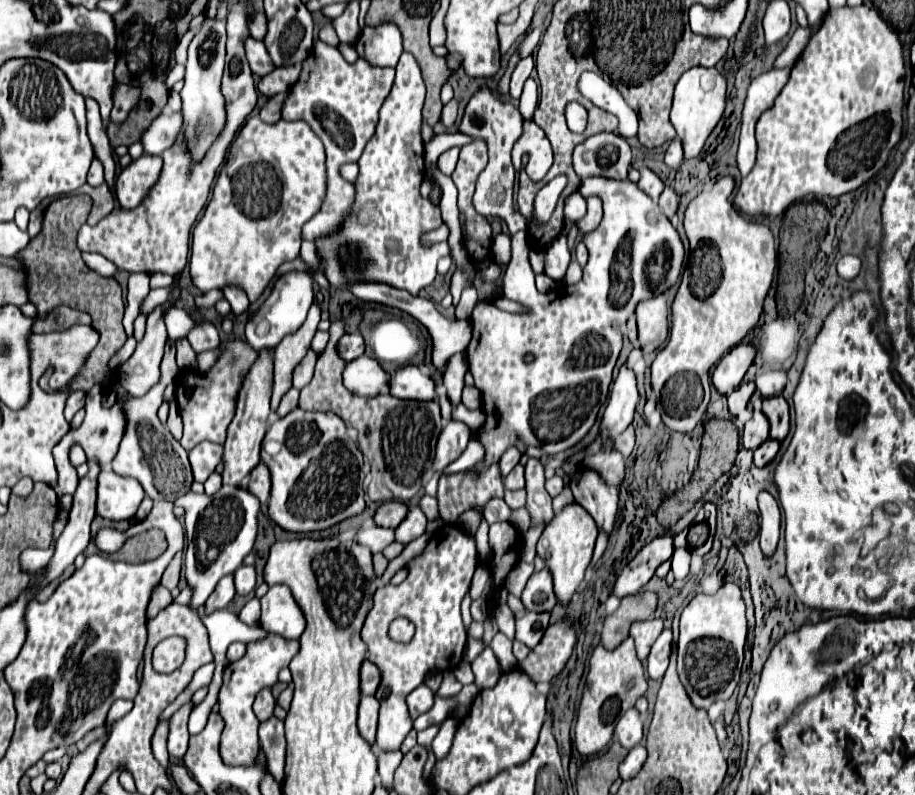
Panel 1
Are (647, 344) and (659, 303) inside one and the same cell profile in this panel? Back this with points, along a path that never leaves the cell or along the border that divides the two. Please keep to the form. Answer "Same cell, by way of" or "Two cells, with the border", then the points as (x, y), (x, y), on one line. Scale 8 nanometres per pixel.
Same cell, by way of (652, 324)

